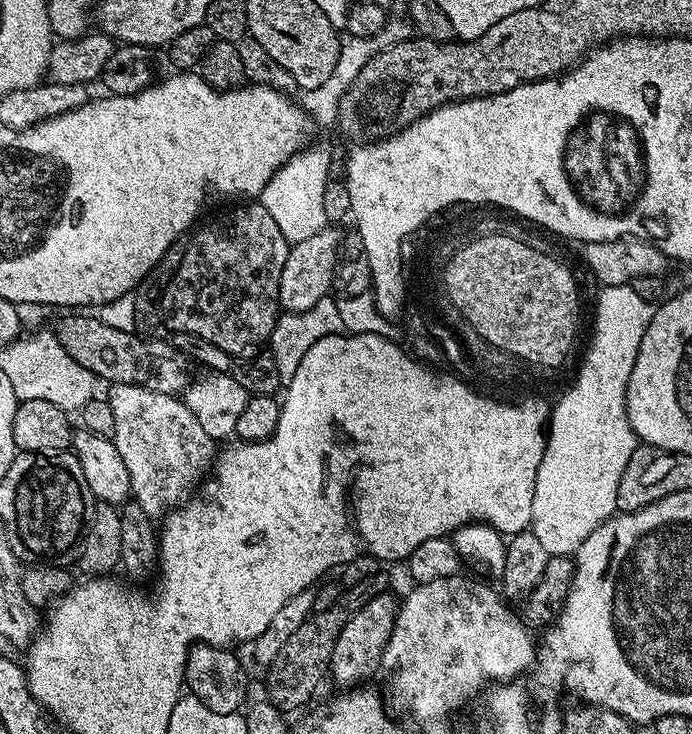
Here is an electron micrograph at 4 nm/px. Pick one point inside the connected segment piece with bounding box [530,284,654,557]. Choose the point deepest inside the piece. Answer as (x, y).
(588, 441)

